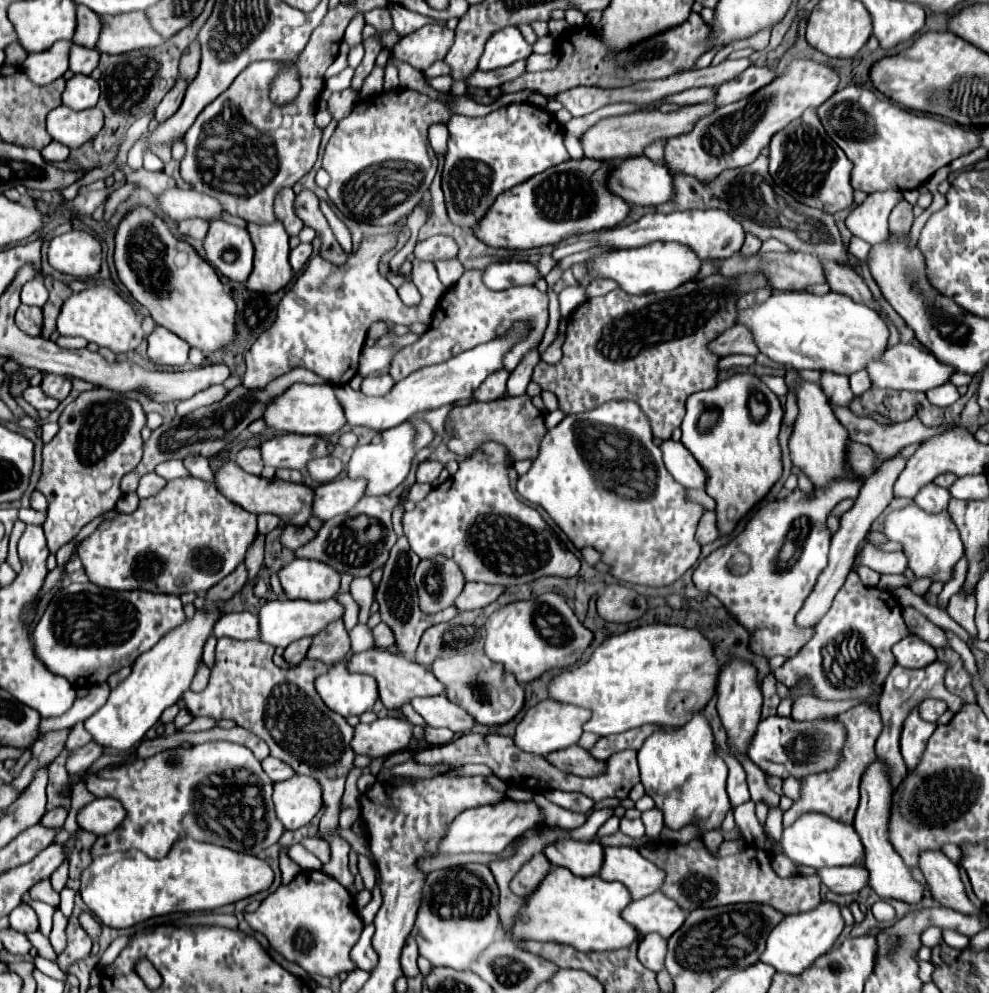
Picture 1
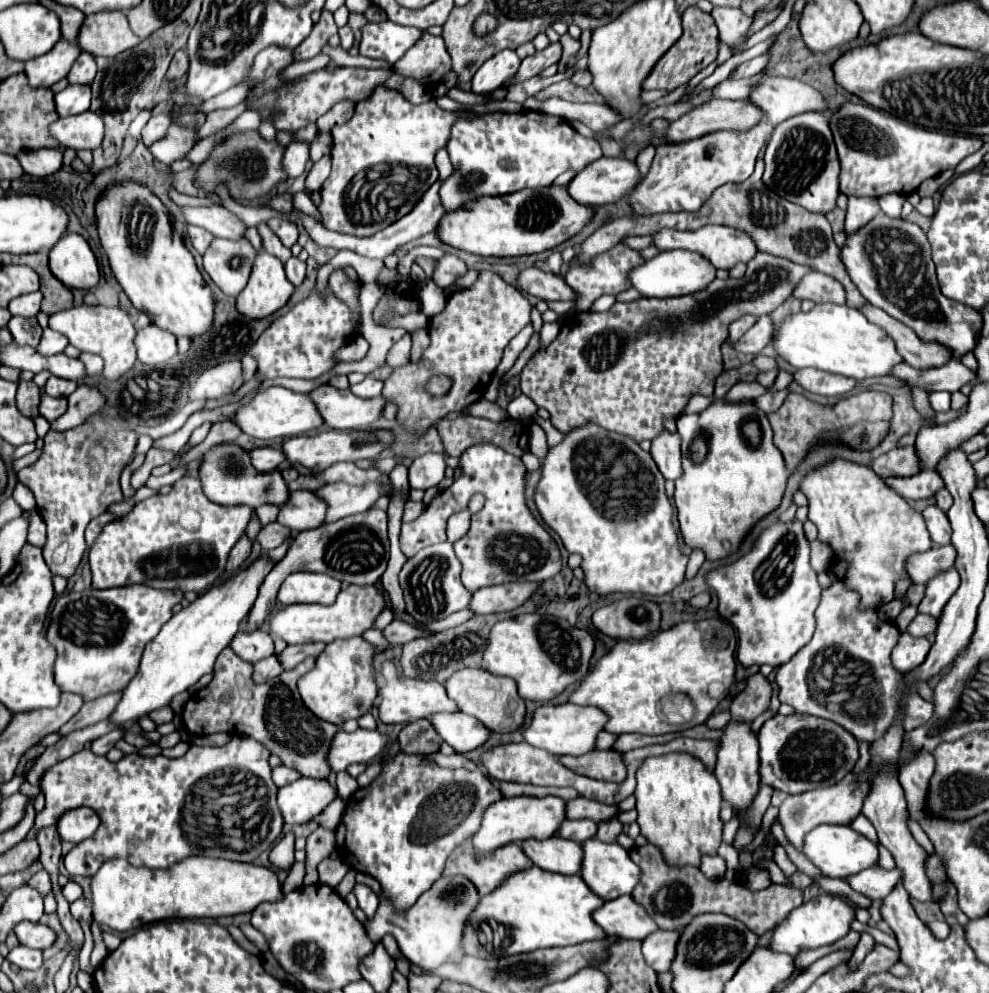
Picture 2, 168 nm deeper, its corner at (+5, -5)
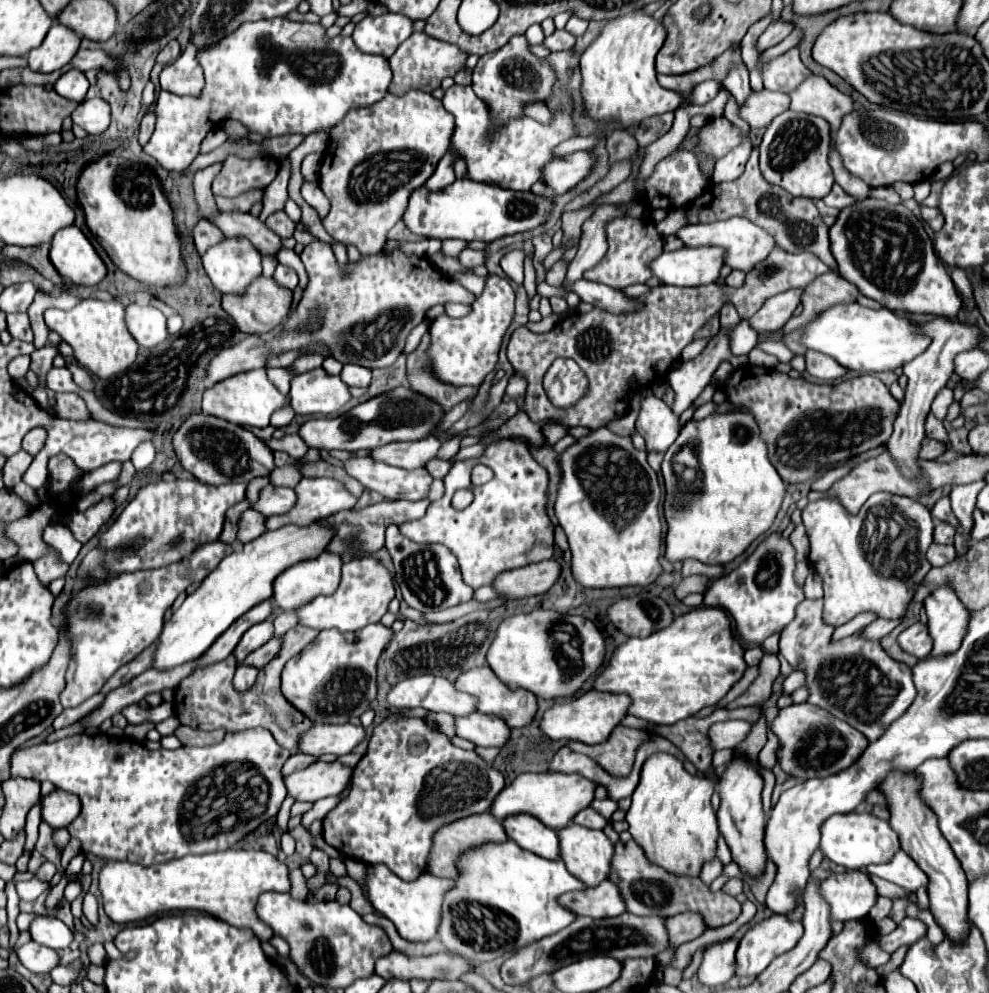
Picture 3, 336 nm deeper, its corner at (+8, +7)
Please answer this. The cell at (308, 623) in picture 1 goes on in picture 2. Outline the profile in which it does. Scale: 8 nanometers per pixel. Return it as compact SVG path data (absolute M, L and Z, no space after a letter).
M349 585L341 589L333 605L287 605L271 613L269 619L269 633L275 639L283 639L287 645L297 645L297 643L331 643L333 639L345 639L353 635L361 635L367 631L381 607L385 605L385 597L377 593L377 589L371 587L359 587L359 585Z

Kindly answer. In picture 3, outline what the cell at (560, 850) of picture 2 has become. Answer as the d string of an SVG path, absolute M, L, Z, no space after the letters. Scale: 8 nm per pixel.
M518 813L502 821L508 837L522 849L542 855L544 859L558 859L558 837L556 831L542 825L528 813Z

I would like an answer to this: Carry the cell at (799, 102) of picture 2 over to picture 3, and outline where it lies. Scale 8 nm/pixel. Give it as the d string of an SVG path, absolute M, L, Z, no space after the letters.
M808 77L794 93L790 93L790 109L816 115L828 121L832 133L838 131L842 119L854 111L852 97L840 93L824 77Z

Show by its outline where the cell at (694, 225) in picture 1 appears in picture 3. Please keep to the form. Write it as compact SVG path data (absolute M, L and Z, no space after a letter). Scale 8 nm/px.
M732 217L726 221L716 221L708 225L686 225L676 233L688 247L702 247L702 245L718 245L726 249L726 263L732 269L740 269L744 273L750 273L758 263L762 263L770 251L776 247L776 241L770 233L766 233L762 227L754 225L750 219L744 217Z

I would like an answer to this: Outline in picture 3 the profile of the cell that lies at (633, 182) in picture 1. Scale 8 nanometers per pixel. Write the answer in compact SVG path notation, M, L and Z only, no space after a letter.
M578 151L566 157L558 157L548 161L542 167L542 181L546 187L550 187L556 195L566 193L576 183L580 183L592 169L594 155L590 151Z

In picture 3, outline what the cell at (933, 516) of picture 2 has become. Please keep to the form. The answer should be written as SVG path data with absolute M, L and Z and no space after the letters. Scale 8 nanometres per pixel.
M936 521L936 529L934 529L934 543L940 545L952 545L954 543L954 529L950 529L950 525L942 525L942 521Z

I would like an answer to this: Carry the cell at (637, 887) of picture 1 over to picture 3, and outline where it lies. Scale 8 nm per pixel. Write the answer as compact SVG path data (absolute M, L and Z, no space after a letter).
M572 823L560 829L556 835L560 841L560 859L564 861L570 875L588 887L594 887L606 879L614 845L604 835L604 831L590 831Z

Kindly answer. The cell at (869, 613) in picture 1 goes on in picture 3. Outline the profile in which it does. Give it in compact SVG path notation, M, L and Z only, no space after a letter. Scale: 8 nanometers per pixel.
M822 599L802 601L796 607L794 621L790 621L780 633L780 653L794 669L806 671L806 687L810 689L808 703L846 721L864 733L868 741L876 741L916 697L910 667L890 659L878 641L860 639L860 633L830 643L832 631L834 627L822 621Z

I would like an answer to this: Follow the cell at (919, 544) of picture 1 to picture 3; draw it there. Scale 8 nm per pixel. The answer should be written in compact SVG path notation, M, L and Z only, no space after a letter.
M938 587L926 601L928 629L934 639L934 649L930 657L944 657L956 653L962 645L962 639L968 633L970 611L958 601L956 593L950 587Z

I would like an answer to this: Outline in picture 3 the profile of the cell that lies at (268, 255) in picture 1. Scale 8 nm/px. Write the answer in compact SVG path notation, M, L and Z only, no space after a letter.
M262 275L250 283L246 295L242 295L242 297L224 295L222 297L222 309L234 319L238 331L242 331L246 335L264 335L264 333L272 331L274 327L282 325L290 313L290 305L292 305L292 291L274 285L274 279L266 279Z

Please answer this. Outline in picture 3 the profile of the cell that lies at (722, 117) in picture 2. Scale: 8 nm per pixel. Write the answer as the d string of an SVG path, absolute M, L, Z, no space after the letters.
M764 89L762 93L752 93L746 105L740 107L740 117L748 121L752 129L768 127L772 119L784 113L790 107L790 97L786 93L770 93Z

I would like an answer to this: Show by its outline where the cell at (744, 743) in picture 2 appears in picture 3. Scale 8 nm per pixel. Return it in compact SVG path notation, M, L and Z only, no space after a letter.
M734 753L730 767L722 773L718 793L720 793L720 809L718 809L718 825L720 833L726 839L734 863L740 867L740 871L748 877L760 877L766 869L766 849L764 849L764 827L766 817L762 811L762 777L758 771L740 755Z

